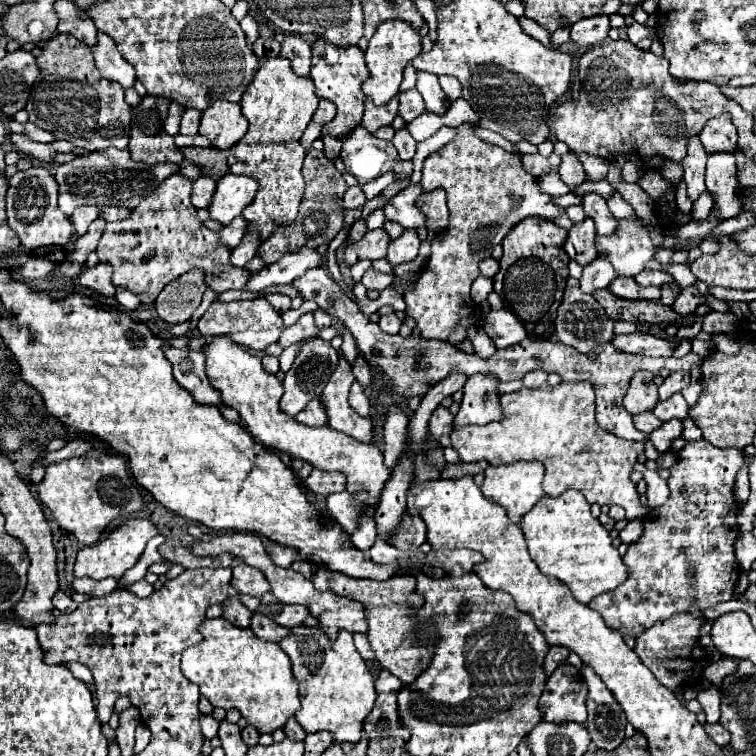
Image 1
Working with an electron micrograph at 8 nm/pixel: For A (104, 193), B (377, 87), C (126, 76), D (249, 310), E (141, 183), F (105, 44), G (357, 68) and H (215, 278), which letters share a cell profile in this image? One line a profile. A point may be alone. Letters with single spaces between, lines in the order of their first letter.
A E
B
C F
D
G
H

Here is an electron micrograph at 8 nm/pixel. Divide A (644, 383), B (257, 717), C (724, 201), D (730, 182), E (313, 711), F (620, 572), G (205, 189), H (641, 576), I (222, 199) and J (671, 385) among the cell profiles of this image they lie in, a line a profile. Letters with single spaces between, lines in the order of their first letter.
A
B
C D
E
F
G
H
I
J

